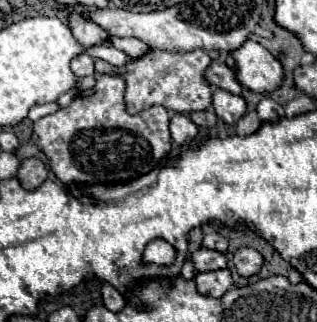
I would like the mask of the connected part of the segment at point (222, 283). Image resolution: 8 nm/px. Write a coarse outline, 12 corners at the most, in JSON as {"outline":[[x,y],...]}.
{"outline":[[230,269],[194,277],[198,293],[222,297],[232,287]]}

